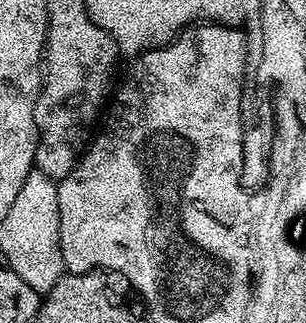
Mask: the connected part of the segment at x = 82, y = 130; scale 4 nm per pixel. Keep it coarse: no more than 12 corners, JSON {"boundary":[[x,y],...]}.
{"boundary":[[48,18],[35,167],[76,167],[113,87],[116,42]]}

